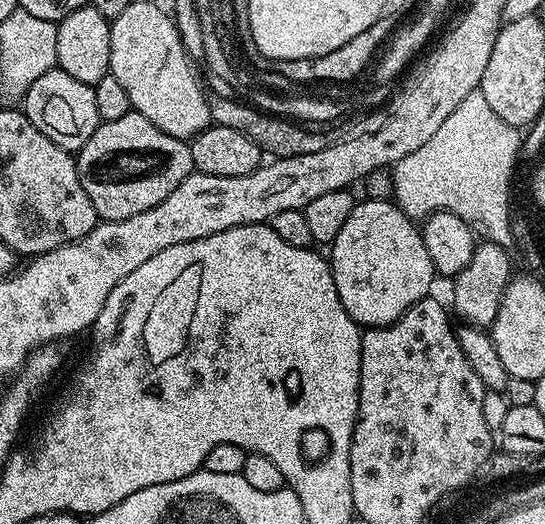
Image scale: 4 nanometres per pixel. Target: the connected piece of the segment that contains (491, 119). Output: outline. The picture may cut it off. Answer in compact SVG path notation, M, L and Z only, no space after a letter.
M480 91L467 95L419 151L392 166L392 200L414 219L451 211L472 225L478 238L512 246L509 184L513 181L517 157L522 152L522 140L518 126L503 123L503 119L491 111Z

